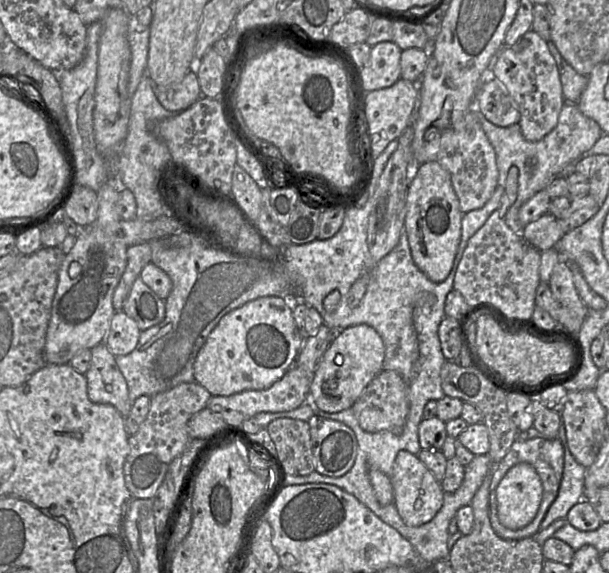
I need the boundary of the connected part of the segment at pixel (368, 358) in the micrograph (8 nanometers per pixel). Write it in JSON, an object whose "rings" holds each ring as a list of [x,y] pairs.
{"rings":[[[359,324],[334,334],[310,386],[310,394],[318,409],[336,413],[351,408],[369,383],[383,370],[385,346],[371,326]]]}

